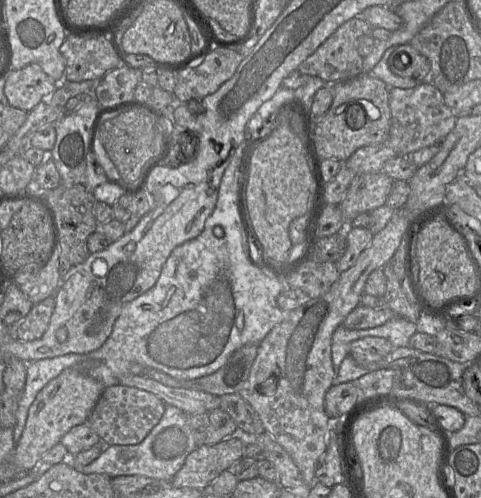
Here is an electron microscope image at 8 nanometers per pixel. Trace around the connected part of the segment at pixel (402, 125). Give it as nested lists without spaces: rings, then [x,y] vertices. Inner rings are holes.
[[[429,81],[409,89],[390,88],[389,107],[391,119],[388,145],[397,155],[405,157],[419,149],[439,145],[454,128],[458,116],[445,104],[443,92]]]

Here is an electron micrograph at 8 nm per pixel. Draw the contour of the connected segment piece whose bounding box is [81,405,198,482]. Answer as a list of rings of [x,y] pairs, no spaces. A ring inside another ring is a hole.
[[[166,405],[165,408],[159,423],[141,443],[137,445],[110,445],[95,461],[84,466],[81,472],[105,474],[111,478],[139,475],[171,482],[184,465],[187,456],[198,445],[189,425],[188,414],[172,405]]]

